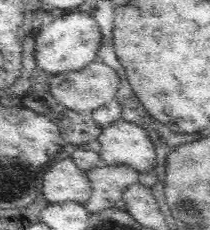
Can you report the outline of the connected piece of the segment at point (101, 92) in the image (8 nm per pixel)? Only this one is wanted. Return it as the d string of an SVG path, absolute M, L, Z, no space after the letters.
M95 60L81 70L51 75L51 94L65 108L93 112L115 99L119 80L114 68Z

